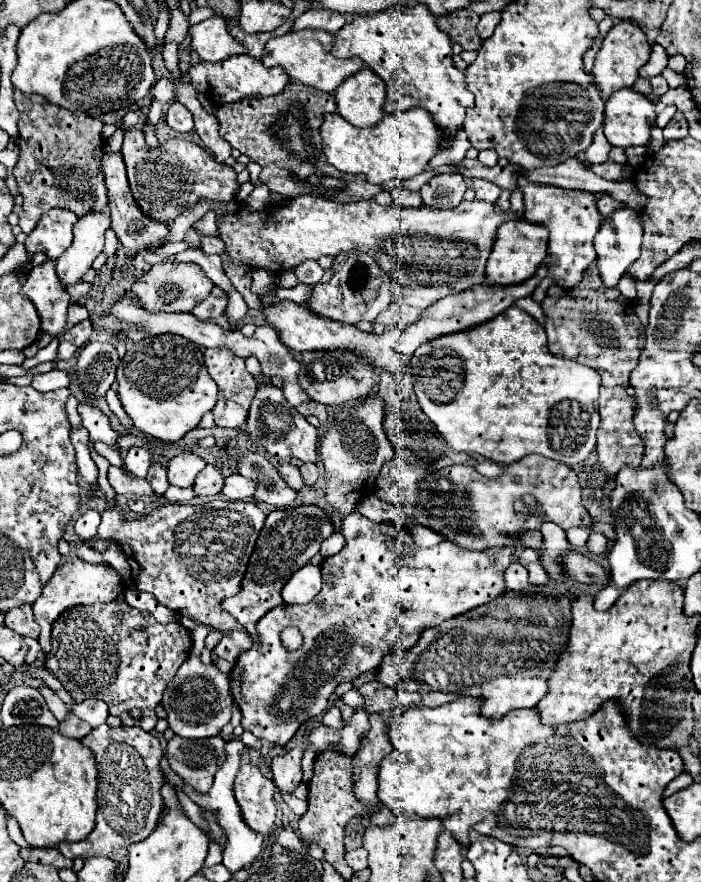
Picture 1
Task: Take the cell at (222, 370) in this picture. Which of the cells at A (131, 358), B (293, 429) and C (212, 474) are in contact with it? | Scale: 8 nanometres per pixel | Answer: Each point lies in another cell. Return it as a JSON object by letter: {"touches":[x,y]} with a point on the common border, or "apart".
{"A":{"touches":[211,378]},"B":{"touches":[251,403]},"C":"apart"}

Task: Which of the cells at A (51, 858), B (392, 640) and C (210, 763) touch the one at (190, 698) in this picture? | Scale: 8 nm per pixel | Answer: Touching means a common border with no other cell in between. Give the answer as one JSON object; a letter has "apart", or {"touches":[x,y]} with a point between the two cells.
{"A":"apart","B":{"touches":[229,688]},"C":{"touches":[195,738]}}

